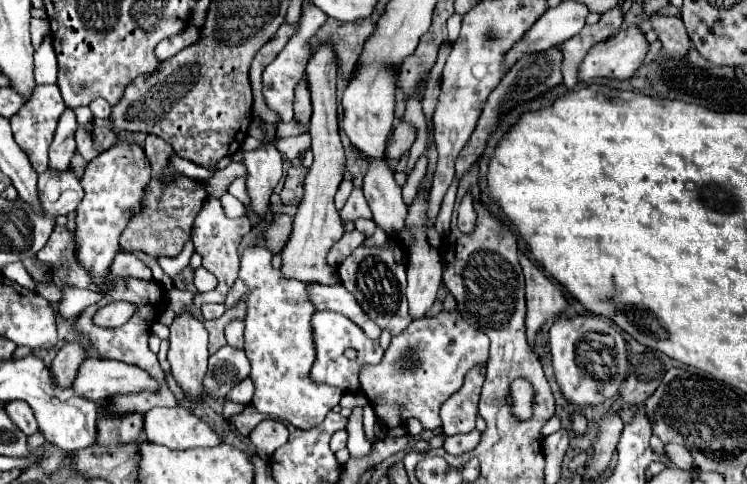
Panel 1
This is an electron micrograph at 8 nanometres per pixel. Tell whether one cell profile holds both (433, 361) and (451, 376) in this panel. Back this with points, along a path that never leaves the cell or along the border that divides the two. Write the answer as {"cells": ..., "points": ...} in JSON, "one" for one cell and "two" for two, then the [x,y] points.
{"cells":"one","points":[[442,368]]}

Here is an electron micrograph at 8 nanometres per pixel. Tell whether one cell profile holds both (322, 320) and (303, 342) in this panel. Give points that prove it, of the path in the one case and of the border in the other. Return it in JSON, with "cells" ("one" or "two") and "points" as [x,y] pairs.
{"cells":"two","points":[[318,310],[312,318],[317,354],[316,361],[311,369],[311,377],[317,383],[326,383],[327,385],[338,387],[344,393]]}

